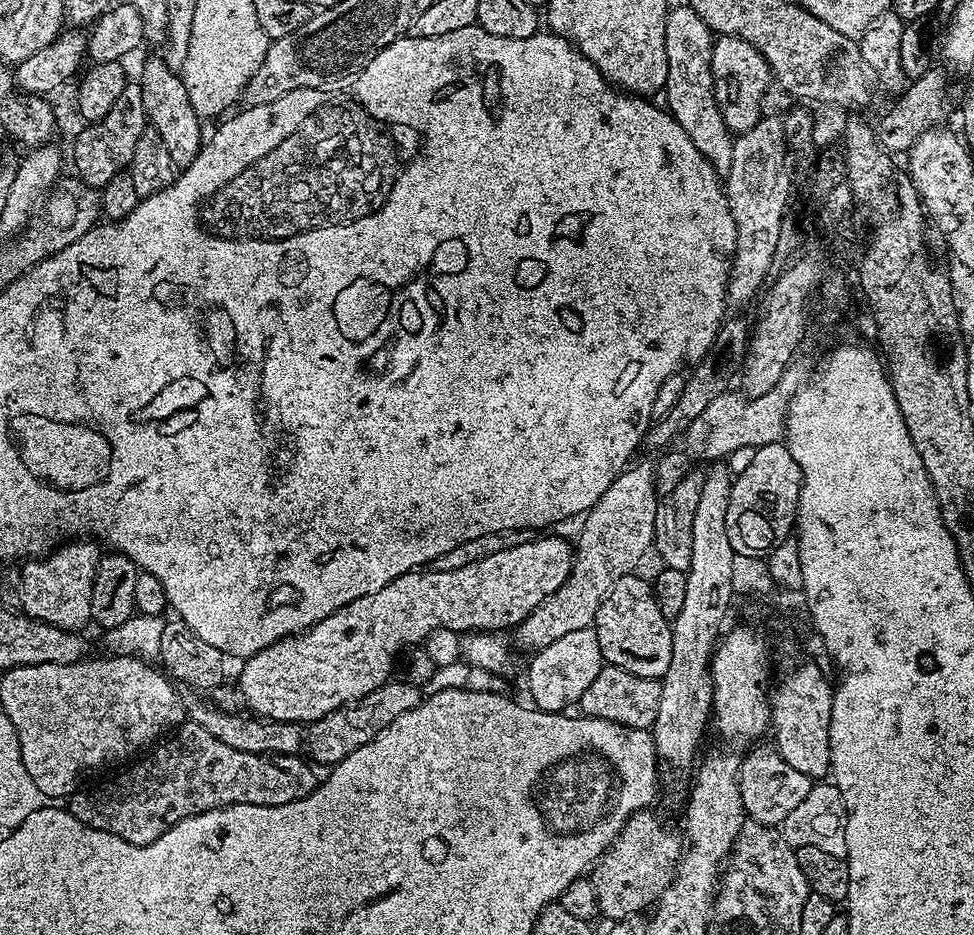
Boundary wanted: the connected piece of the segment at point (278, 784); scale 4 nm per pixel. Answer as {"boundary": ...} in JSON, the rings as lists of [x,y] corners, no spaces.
{"boundary":[[[191,722],[179,725],[178,730],[173,731],[167,739],[160,743],[157,743],[147,753],[149,756],[145,760],[137,759],[135,761],[137,764],[133,768],[128,768],[125,772],[120,772],[117,776],[112,776],[109,780],[94,785],[93,788],[81,787],[73,792],[66,800],[68,811],[74,818],[78,818],[78,822],[114,834],[141,848],[162,838],[162,834],[166,834],[166,830],[170,830],[175,824],[191,816],[235,804],[282,806],[286,802],[306,798],[314,791],[318,783],[318,776],[312,773],[313,765],[307,759],[300,760],[299,755],[276,756],[234,750],[233,747],[218,742],[202,726]]]}

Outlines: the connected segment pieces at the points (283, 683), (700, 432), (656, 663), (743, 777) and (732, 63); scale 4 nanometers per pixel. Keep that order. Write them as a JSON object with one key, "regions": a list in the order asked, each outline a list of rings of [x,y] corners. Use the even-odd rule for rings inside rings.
{"regions":[[[[548,534],[537,535],[535,539],[523,543],[522,546],[511,547],[510,550],[501,550],[489,557],[478,558],[476,562],[471,562],[468,566],[459,567],[456,570],[438,570],[436,572],[433,570],[417,570],[402,574],[398,578],[394,578],[394,582],[382,586],[382,590],[374,590],[374,594],[366,594],[362,598],[354,598],[354,602],[350,602],[346,606],[334,610],[334,614],[322,618],[320,622],[314,626],[310,626],[305,632],[297,632],[295,636],[288,636],[285,640],[279,640],[262,650],[258,650],[258,654],[247,657],[243,661],[244,669],[240,672],[238,689],[243,700],[243,707],[249,713],[255,714],[257,717],[265,720],[285,720],[286,723],[307,726],[312,721],[318,720],[334,710],[338,710],[339,707],[351,704],[355,700],[366,698],[366,694],[370,694],[388,683],[390,677],[393,675],[392,663],[395,662],[396,655],[400,651],[403,653],[409,646],[423,645],[425,638],[434,630],[445,628],[446,630],[454,630],[461,634],[475,634],[478,632],[500,634],[505,631],[503,628],[508,628],[508,630],[515,629],[516,625],[521,624],[543,600],[550,598],[550,594],[554,594],[554,590],[558,590],[558,586],[562,586],[562,582],[566,580],[572,569],[573,545],[569,541],[567,544],[560,536],[544,535]]],[[[777,386],[761,396],[750,397],[736,390],[722,393],[682,433],[683,451],[693,461],[720,462],[734,454],[734,450],[742,450],[742,446],[757,449],[777,443],[784,434],[784,415],[788,412],[790,399],[789,393],[784,393],[782,388]]],[[[640,574],[614,582],[602,606],[598,606],[594,627],[605,665],[651,680],[660,680],[666,674],[672,657],[672,625],[658,610],[651,583]]],[[[775,747],[756,748],[740,761],[740,801],[749,821],[765,826],[779,826],[784,823],[786,814],[810,794],[813,777],[801,774],[782,758]]],[[[722,36],[713,43],[710,66],[714,98],[726,126],[734,134],[750,130],[750,126],[762,119],[765,96],[770,87],[768,63],[762,58],[762,54],[758,54],[758,50],[754,50],[754,46],[750,46],[750,42],[742,42],[742,38],[733,36]]]]}

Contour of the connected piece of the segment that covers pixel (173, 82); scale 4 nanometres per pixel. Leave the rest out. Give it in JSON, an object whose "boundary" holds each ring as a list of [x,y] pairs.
{"boundary":[[[162,58],[148,60],[140,72],[138,83],[142,90],[142,106],[147,123],[158,130],[158,138],[162,138],[162,146],[170,150],[173,165],[180,170],[187,168],[200,154],[202,120],[196,115],[194,106],[190,106],[190,94],[186,94],[186,86],[180,81],[179,71],[168,66]]]}

